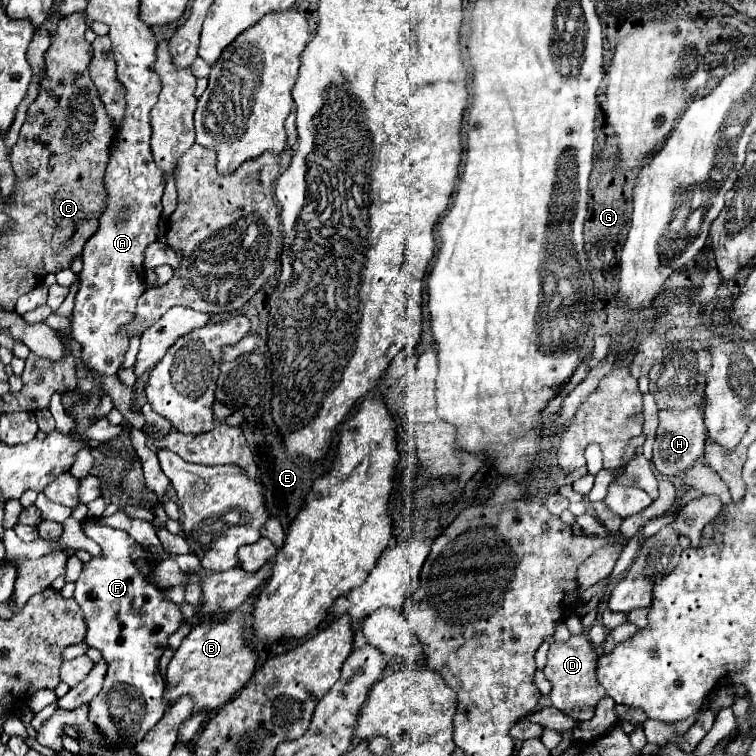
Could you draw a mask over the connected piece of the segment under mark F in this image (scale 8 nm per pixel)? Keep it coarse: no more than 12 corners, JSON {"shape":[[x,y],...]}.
{"shape":[[123,530],[75,582],[85,642],[109,664],[91,722],[115,746],[165,714],[159,658],[179,604],[135,566]]}

